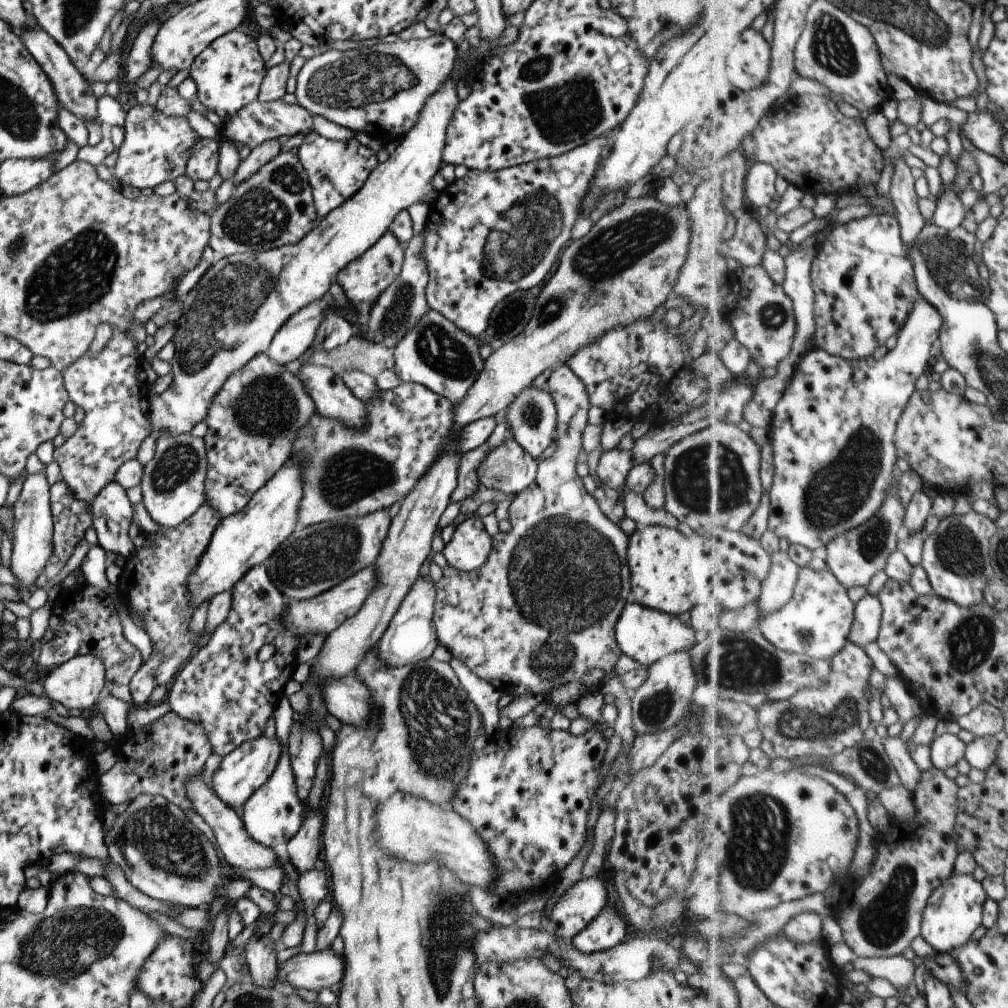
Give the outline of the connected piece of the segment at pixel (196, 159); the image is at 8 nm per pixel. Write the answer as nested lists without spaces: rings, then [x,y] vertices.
[[[198,138],[190,151],[184,175],[192,182],[209,181],[217,172],[219,139],[208,140]]]

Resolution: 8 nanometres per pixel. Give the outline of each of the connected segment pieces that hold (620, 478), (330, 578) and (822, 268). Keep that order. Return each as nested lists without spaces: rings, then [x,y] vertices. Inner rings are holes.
[[[616,448],[607,452],[602,451],[597,460],[595,476],[607,488],[619,492],[632,466],[629,451],[619,452]]]
[[[382,509],[361,517],[297,526],[262,564],[269,579],[287,600],[313,599],[374,563],[385,541],[390,520],[387,510]]]
[[[886,214],[870,215],[832,226],[812,263],[816,346],[848,360],[865,359],[871,357],[875,348],[884,345],[891,336],[900,335],[921,299],[914,263],[908,258],[901,234],[897,218]]]

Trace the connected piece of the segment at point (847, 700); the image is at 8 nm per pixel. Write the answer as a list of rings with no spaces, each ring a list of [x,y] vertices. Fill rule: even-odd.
[[[848,640],[845,647],[831,660],[832,670],[828,677],[828,682],[821,688],[807,688],[797,692],[787,701],[768,701],[759,708],[759,727],[763,734],[762,751],[771,760],[794,759],[800,756],[815,755],[825,759],[841,754],[847,748],[861,743],[865,736],[865,730],[871,724],[869,715],[869,702],[866,700],[864,689],[869,685],[873,662],[867,656],[867,652],[860,645]]]

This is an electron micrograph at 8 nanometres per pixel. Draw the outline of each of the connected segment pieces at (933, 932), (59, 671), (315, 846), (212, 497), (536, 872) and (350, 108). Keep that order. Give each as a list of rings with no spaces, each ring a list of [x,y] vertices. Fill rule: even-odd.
[[[955,873],[932,893],[922,917],[922,936],[938,953],[951,952],[971,941],[973,932],[984,925],[988,893],[971,873]]]
[[[80,655],[57,666],[43,682],[45,697],[68,710],[93,709],[104,693],[103,664],[90,655]]]
[[[306,808],[304,822],[297,833],[286,843],[286,862],[298,876],[314,870],[314,863],[319,856],[319,815],[317,811]]]
[[[265,352],[254,355],[242,368],[226,377],[207,408],[204,419],[207,432],[201,438],[206,457],[204,503],[218,513],[219,520],[243,511],[251,496],[290,458],[293,442],[315,412],[314,403],[296,374],[272,362]]]
[[[540,725],[533,727],[524,727],[518,729],[516,727],[507,727],[505,729],[498,729],[493,735],[489,736],[489,747],[480,752],[473,752],[470,761],[470,768],[467,772],[466,778],[460,783],[454,800],[452,801],[452,810],[459,814],[464,820],[471,824],[479,837],[486,843],[488,851],[492,854],[494,865],[498,868],[498,878],[496,879],[495,887],[486,889],[485,891],[492,895],[497,895],[503,901],[508,894],[516,892],[518,888],[532,888],[537,889],[546,879],[557,880],[559,872],[561,872],[573,857],[579,852],[580,848],[586,842],[586,816],[589,810],[591,797],[597,788],[599,778],[599,768],[606,750],[605,738],[607,733],[597,728],[591,728],[579,736],[572,736],[568,731],[557,731],[551,728],[543,728]],[[527,844],[532,844],[537,849],[537,860],[527,862],[523,858],[523,848]]]
[[[434,34],[422,40],[397,40],[393,44],[365,43],[362,47],[345,52],[329,50],[306,60],[297,72],[295,92],[297,105],[310,116],[319,115],[351,131],[363,131],[382,146],[393,140],[401,141],[415,125],[424,101],[437,91],[451,73],[457,46],[443,34]]]

